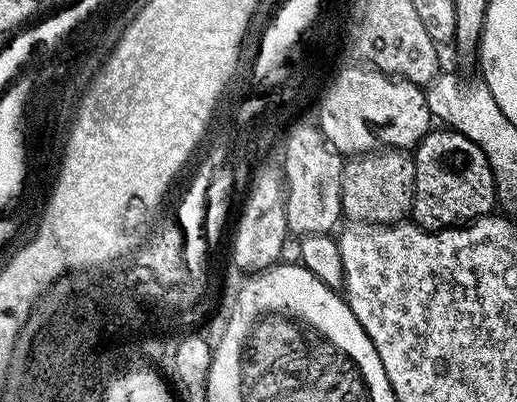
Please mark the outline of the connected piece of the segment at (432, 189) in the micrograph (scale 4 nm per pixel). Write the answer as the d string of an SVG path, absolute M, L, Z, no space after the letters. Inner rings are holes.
M431 129L412 151L416 169L412 219L424 231L444 231L447 227L466 225L495 210L494 173L480 145L456 130L441 130Z

